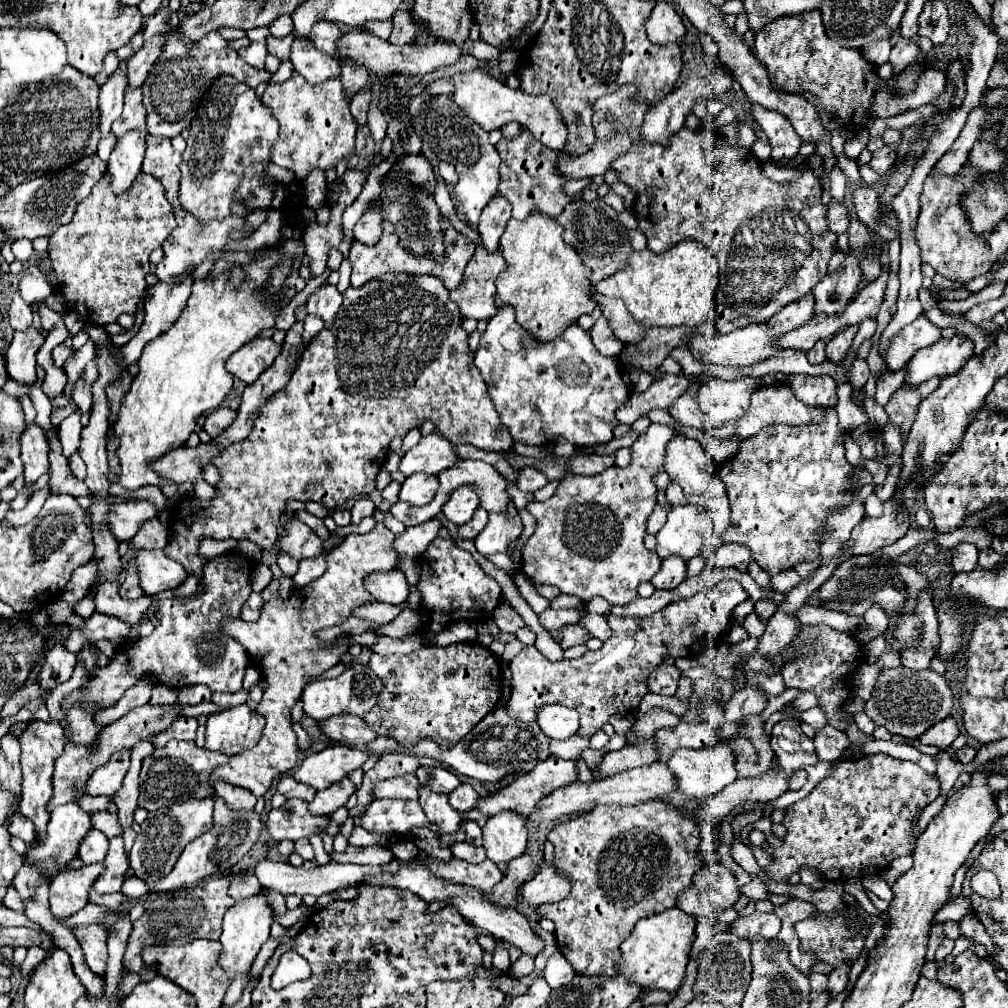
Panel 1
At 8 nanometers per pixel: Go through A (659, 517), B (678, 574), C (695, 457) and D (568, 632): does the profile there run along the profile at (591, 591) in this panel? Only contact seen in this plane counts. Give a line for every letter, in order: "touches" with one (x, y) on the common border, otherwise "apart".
A: touches (648, 517)
B: touches (657, 571)
C: touches (665, 449)
D: apart

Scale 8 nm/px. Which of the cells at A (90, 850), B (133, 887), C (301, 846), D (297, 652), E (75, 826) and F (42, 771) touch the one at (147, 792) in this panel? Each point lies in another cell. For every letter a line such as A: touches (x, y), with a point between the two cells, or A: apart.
A: apart
B: apart
C: apart
D: touches (214, 768)
E: apart
F: apart

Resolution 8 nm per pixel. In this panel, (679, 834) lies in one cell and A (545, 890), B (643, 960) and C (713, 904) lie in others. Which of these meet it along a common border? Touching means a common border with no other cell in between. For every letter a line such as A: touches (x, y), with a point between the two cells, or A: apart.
A: touches (567, 893)
B: touches (632, 930)
C: touches (683, 889)

